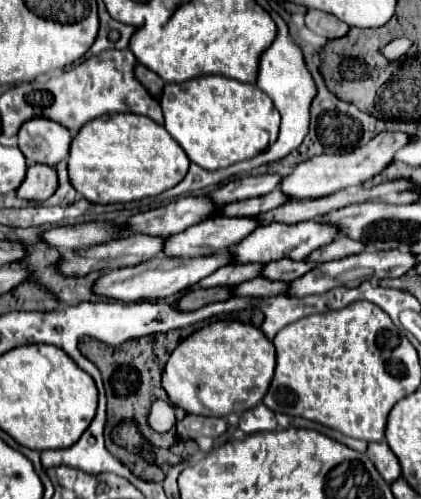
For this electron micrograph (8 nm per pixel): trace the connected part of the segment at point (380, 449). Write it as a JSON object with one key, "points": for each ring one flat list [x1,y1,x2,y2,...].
{"points":[[381,441,381,443,369,443,367,455,369,455,369,459,375,463,377,471,381,473,381,477,383,477,387,483,393,483,395,479,399,479,399,475,401,475,401,465,399,465,395,453,389,449,389,445,387,445,385,441]]}

